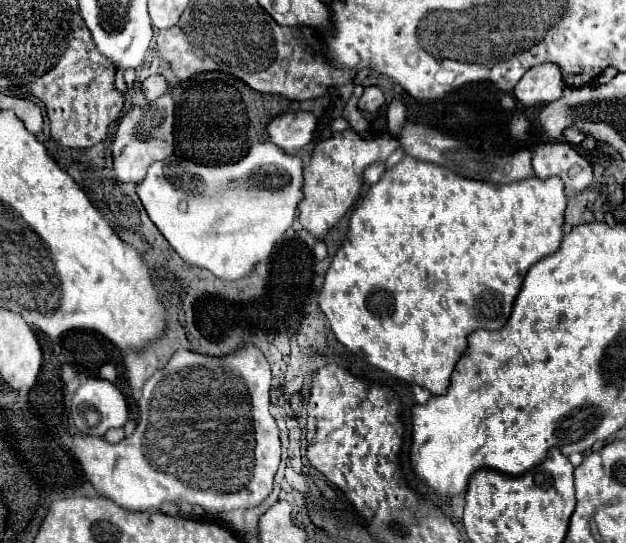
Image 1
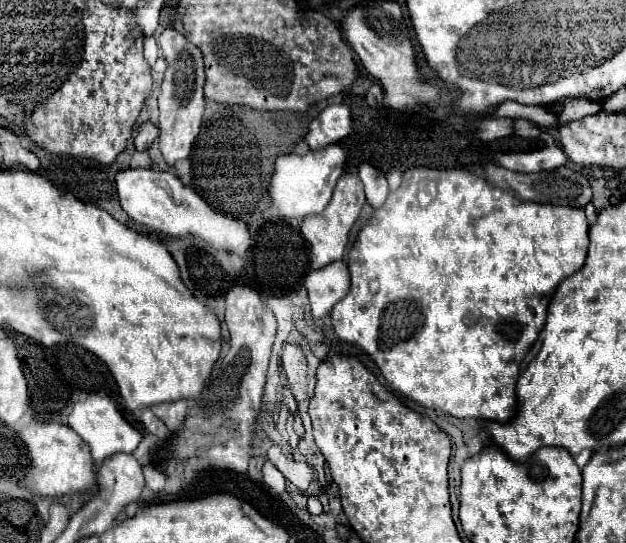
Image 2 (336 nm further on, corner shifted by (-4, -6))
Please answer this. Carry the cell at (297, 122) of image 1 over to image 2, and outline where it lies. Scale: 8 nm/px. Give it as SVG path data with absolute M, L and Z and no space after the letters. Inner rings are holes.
M328 105L312 123L306 135L310 149L340 143L352 133L352 113L346 105Z

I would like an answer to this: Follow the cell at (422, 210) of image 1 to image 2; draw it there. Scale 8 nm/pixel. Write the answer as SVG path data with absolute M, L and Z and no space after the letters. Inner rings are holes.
M426 167L408 169L402 175L402 185L388 195L384 207L374 211L372 219L362 227L354 247L350 249L348 267L352 275L352 287L350 287L350 293L334 305L332 327L342 341L362 347L374 359L374 363L378 365L386 381L396 391L418 401L420 405L442 409L444 413L458 419L482 417L488 421L508 423L518 413L516 379L520 375L520 363L524 355L534 345L534 341L538 339L538 333L544 327L548 293L552 297L556 287L562 283L562 279L574 275L584 265L588 243L590 243L588 221L586 221L584 209L538 205L538 203L522 201L514 193L494 187L484 177L476 177L466 169L426 169Z

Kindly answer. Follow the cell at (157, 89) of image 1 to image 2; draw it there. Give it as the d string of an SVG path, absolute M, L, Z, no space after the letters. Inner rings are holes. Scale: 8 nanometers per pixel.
M148 121L144 125L140 125L140 131L134 139L134 145L136 145L136 151L148 151L152 141L158 137L158 129Z

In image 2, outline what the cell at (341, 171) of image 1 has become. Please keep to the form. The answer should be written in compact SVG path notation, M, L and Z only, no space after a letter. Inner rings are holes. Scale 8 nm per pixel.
M344 173L342 179L338 179L334 195L332 195L328 207L324 209L324 213L304 217L300 231L306 237L306 241L310 243L310 253L312 253L310 267L312 269L322 269L322 267L330 265L332 261L338 261L338 259L344 257L344 249L348 245L350 229L354 227L356 219L360 217L360 211L362 211L364 203L366 203L364 185L362 185L360 177L356 173Z

